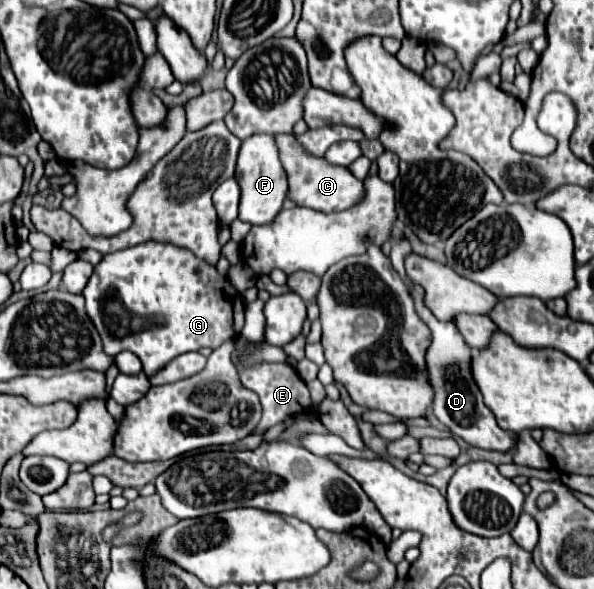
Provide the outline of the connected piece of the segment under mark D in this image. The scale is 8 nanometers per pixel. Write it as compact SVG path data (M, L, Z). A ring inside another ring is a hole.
M402 236L400 240L396 240L392 244L392 254L390 254L390 260L392 260L392 266L394 270L402 276L402 280L406 282L406 286L410 288L412 292L412 298L416 302L416 312L420 314L420 318L424 318L424 322L430 326L432 334L434 334L434 340L432 340L432 346L428 348L428 354L426 354L426 362L428 362L428 372L430 372L430 380L432 380L432 388L436 390L434 394L434 412L438 416L438 420L442 424L446 424L452 434L464 438L470 446L478 446L478 448L484 448L484 450L496 450L496 452L510 452L512 448L516 448L516 442L518 442L518 434L512 434L512 432L506 432L502 430L498 424L496 424L496 418L494 414L484 406L482 398L480 398L480 390L472 378L472 372L470 372L470 358L472 358L472 350L470 346L460 338L460 332L456 330L456 326L452 326L452 322L440 322L434 318L432 312L428 312L428 308L424 306L422 302L422 288L420 286L414 286L408 276L406 276L406 270L404 270L404 258L406 254L410 254L410 244L408 240Z

